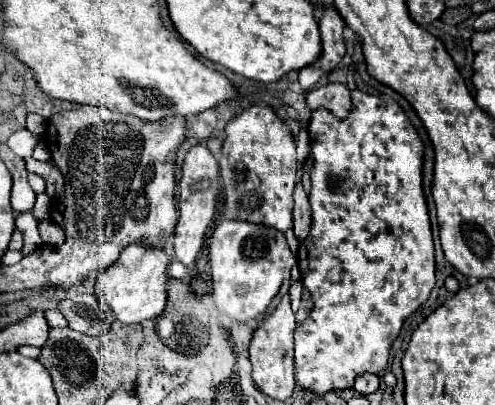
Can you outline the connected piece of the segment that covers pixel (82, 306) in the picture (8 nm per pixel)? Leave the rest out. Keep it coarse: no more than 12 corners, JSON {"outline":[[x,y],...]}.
{"outline":[[78,293],[56,307],[86,335],[110,331],[114,313],[98,295]]}

